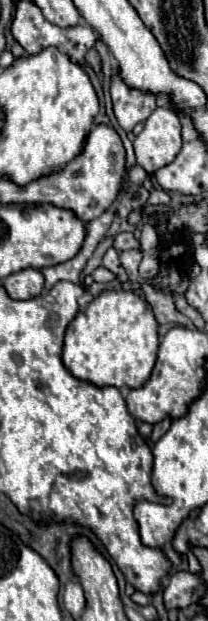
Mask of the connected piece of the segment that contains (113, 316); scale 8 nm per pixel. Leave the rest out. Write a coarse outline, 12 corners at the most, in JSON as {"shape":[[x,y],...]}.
{"shape":[[135,292],[99,294],[67,326],[63,364],[97,388],[141,388],[157,320]]}

